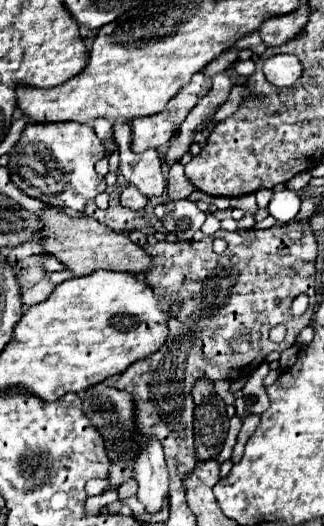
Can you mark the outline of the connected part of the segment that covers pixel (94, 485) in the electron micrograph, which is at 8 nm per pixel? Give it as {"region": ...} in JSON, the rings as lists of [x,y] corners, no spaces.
{"region":[[[92,479],[87,482],[85,486],[85,491],[87,496],[95,496],[100,494],[103,490],[108,487],[108,482],[106,479]]]}

